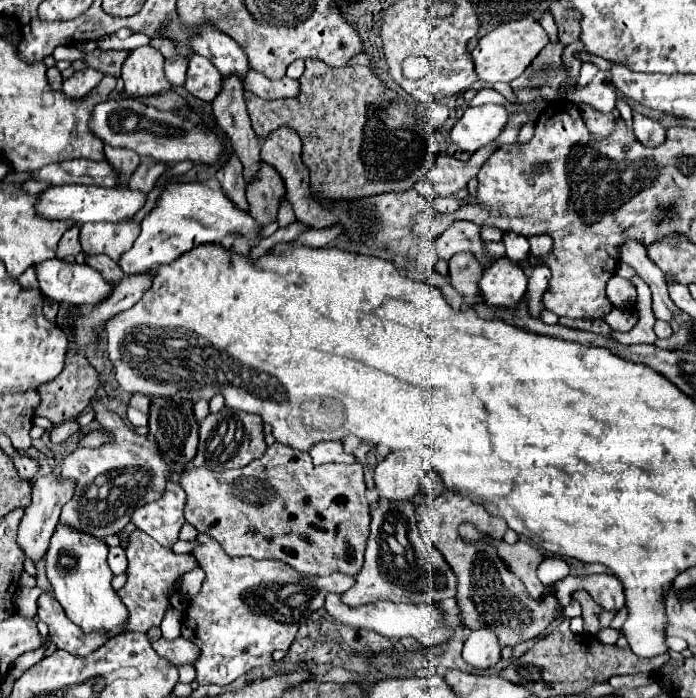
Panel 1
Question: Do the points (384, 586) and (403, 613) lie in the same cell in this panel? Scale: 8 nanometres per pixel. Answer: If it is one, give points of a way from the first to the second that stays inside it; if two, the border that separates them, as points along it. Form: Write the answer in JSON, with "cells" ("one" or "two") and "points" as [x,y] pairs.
{"cells":"two","points":[[341,595],[342,601],[345,604],[354,607],[364,606],[367,604],[372,604],[380,601],[391,601],[396,603],[411,604],[437,603]]}

